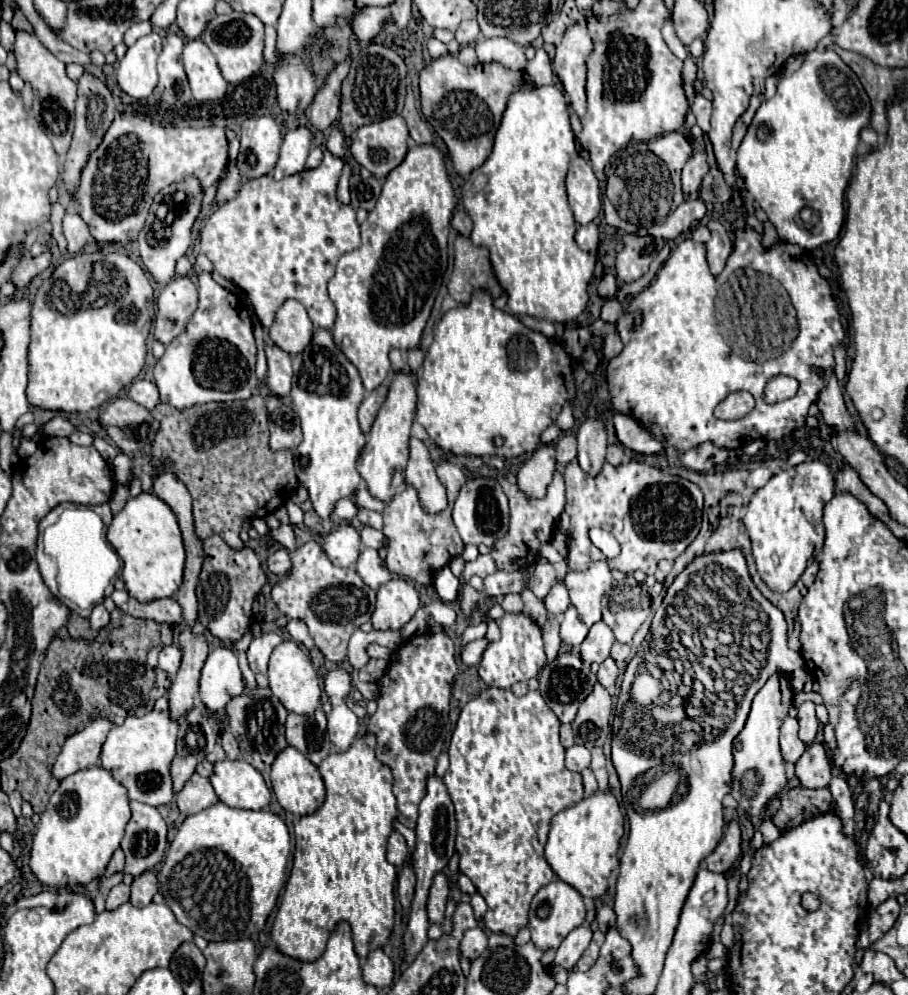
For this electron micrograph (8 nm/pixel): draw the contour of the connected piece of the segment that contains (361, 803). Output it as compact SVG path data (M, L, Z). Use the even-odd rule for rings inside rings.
M364 734L350 750L342 754L330 754L318 766L318 772L326 784L326 800L322 808L312 816L302 816L294 824L295 852L292 872L270 932L278 952L298 960L314 962L322 956L328 930L334 930L338 922L348 922L356 940L356 954L366 958L370 950L384 948L393 930L395 916L396 868L386 860L386 842L392 832L392 820L398 816L396 798L392 794L392 774L388 766L380 764L374 754L376 738Z

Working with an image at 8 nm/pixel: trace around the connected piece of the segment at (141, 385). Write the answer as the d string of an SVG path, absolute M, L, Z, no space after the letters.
M136 380L128 390L128 398L152 410L158 404L158 388L150 380Z

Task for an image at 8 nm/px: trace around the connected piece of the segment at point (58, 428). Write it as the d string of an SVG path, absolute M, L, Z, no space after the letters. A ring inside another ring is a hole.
M56 416L48 424L44 424L44 434L48 434L48 436L70 436L74 432L78 432L78 428L60 416Z

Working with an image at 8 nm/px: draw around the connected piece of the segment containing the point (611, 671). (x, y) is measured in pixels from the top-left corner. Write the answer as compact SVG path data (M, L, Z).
M606 658L602 664L600 664L600 670L598 670L598 682L604 686L604 688L612 688L614 682L618 678L618 666L612 658Z

